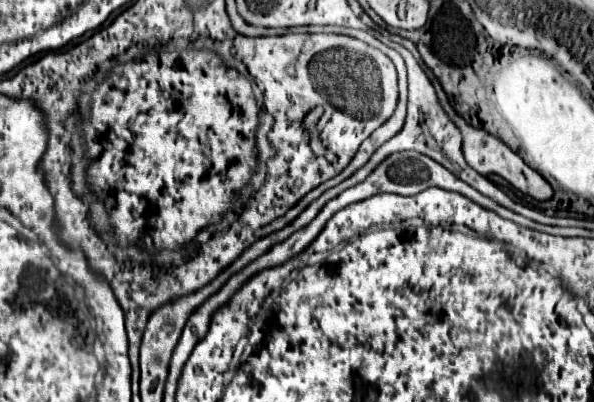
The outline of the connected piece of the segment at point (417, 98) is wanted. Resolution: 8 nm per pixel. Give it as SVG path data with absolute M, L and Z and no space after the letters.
M379 35L379 39L385 41L389 47L397 49L403 55L405 63L407 63L407 73L409 73L409 107L407 107L407 123L401 129L401 133L395 135L389 143L385 143L383 147L379 147L373 153L373 157L371 157L373 159L373 169L383 159L387 159L391 153L397 153L397 151L419 151L419 153L423 153L423 155L427 155L427 157L437 161L437 149L461 149L461 131L455 127L455 123L443 111L443 107L441 107L441 103L437 99L433 83L429 81L429 77L425 75L425 71L417 63L417 59L405 47L385 39L383 35Z

